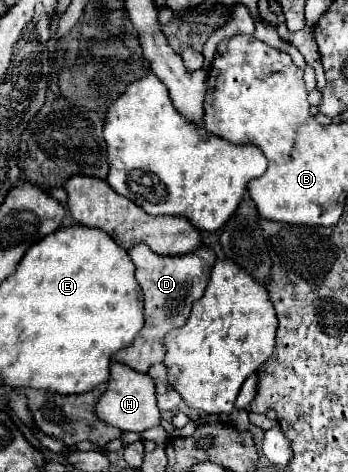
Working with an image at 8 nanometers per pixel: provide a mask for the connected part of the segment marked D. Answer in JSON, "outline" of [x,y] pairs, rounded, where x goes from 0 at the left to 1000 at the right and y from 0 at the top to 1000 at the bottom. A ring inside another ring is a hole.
{"outline":[[[399,515],[371,532],[371,540],[388,557],[388,591],[405,604],[417,629],[417,693],[388,714],[376,735],[330,748],[330,765],[376,773],[399,790],[422,790],[434,773],[463,769],[474,756],[474,710],[520,693],[549,663],[549,646],[583,629],[601,595],[601,574],[618,557],[618,536],[601,523],[578,523],[560,536],[468,544],[440,536],[422,519]]]}

